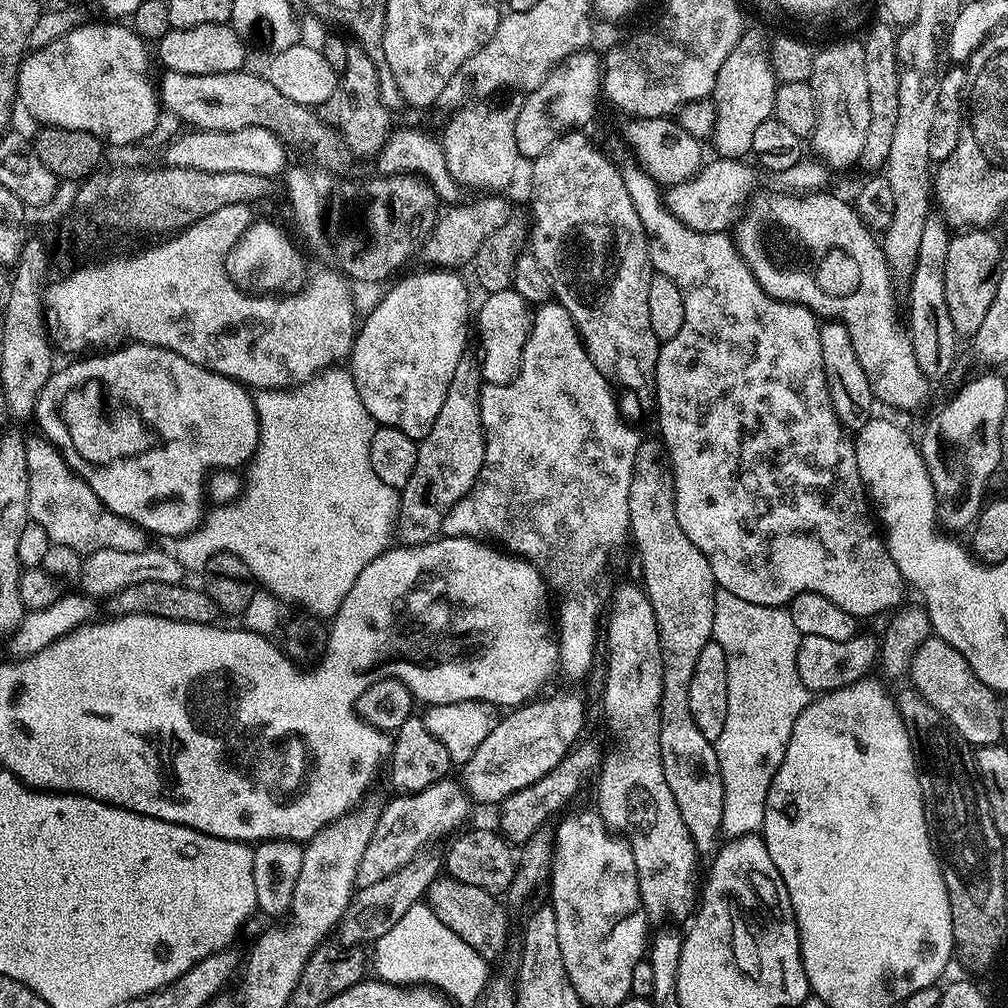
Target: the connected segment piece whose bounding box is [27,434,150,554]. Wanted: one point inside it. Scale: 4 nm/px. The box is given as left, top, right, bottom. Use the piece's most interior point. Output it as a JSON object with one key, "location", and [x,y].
{"location":[86,525]}

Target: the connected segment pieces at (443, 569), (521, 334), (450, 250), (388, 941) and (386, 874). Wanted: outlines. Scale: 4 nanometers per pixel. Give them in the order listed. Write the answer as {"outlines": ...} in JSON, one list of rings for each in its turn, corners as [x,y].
{"outlines":[[[[441,535],[439,538],[430,540],[426,544],[414,544],[411,546],[389,547],[388,551],[378,554],[378,558],[374,558],[374,562],[370,562],[370,566],[366,566],[366,570],[362,570],[362,574],[358,574],[358,582],[354,582],[354,586],[350,590],[350,594],[346,594],[346,602],[342,602],[342,606],[336,611],[334,619],[338,622],[354,622],[352,626],[360,628],[360,636],[358,636],[358,654],[354,654],[352,658],[352,674],[366,674],[366,686],[370,687],[374,682],[379,680],[397,680],[408,686],[413,697],[417,701],[420,700],[424,706],[433,704],[445,704],[446,702],[466,702],[467,700],[485,700],[497,706],[519,706],[525,702],[531,701],[537,695],[536,692],[551,676],[552,671],[555,673],[558,668],[560,658],[560,649],[558,647],[557,637],[554,635],[554,624],[548,621],[548,600],[550,604],[550,589],[540,576],[539,570],[534,567],[528,560],[521,560],[520,557],[509,554],[507,551],[501,550],[499,547],[493,546],[488,542],[471,540],[469,536],[446,536]]],[[[513,287],[487,293],[483,298],[484,305],[480,308],[480,336],[484,339],[484,379],[489,384],[511,384],[524,361],[524,347],[532,333],[534,312],[528,300],[522,298],[522,294],[518,294]]],[[[484,194],[481,200],[472,200],[469,204],[456,202],[449,210],[441,211],[436,225],[432,228],[432,233],[424,241],[422,257],[425,265],[436,270],[460,270],[463,264],[471,265],[475,261],[478,250],[484,245],[484,241],[494,234],[507,222],[510,215],[508,204],[500,194]]],[[[424,902],[410,906],[410,910],[398,918],[394,930],[375,941],[375,948],[375,975],[379,979],[401,986],[433,986],[460,1004],[475,1005],[490,979],[489,961],[462,942],[459,932],[450,930]]],[[[445,778],[432,784],[428,789],[408,795],[397,795],[383,805],[378,826],[374,830],[374,838],[370,838],[370,846],[366,846],[366,854],[362,854],[362,862],[358,866],[356,888],[374,886],[374,882],[382,882],[382,878],[390,878],[406,862],[414,859],[419,852],[425,851],[428,844],[440,831],[450,832],[458,827],[468,816],[470,801],[461,785]]]]}

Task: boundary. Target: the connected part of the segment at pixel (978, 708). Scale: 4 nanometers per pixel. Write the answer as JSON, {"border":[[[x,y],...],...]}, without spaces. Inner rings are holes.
{"border":[[[930,638],[923,646],[917,649],[912,658],[910,669],[911,687],[938,714],[942,714],[948,719],[958,735],[967,744],[973,746],[996,746],[1002,740],[1002,718],[1000,717],[1001,701],[997,693],[987,688],[983,682],[970,670],[966,658],[954,650],[945,640]]]}

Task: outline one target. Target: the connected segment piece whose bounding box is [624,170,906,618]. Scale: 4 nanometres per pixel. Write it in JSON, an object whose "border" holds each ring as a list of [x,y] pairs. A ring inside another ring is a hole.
{"border":[[[643,170],[624,172],[626,190],[630,194],[630,202],[634,202],[634,210],[638,210],[638,218],[642,222],[644,232],[650,241],[648,256],[652,259],[652,267],[659,275],[670,278],[684,291],[686,318],[682,322],[682,330],[674,334],[674,338],[663,341],[660,345],[658,362],[656,363],[655,407],[660,408],[659,439],[664,441],[668,450],[668,459],[672,470],[672,479],[676,485],[676,513],[678,526],[686,533],[686,538],[702,550],[702,554],[710,562],[710,570],[714,574],[717,585],[723,591],[734,594],[734,598],[742,598],[746,602],[754,602],[758,606],[779,608],[788,606],[796,596],[807,592],[816,592],[828,598],[834,605],[846,610],[846,614],[863,618],[876,616],[879,612],[891,613],[901,607],[904,599],[906,581],[899,566],[890,558],[890,550],[878,527],[877,517],[870,507],[870,497],[858,474],[858,458],[856,446],[851,439],[844,440],[846,429],[836,417],[832,399],[828,393],[826,370],[822,366],[822,342],[820,341],[821,321],[815,312],[801,304],[791,304],[785,300],[776,300],[762,290],[762,286],[754,278],[754,274],[746,266],[736,249],[733,237],[723,232],[695,232],[690,230],[668,209],[662,199],[661,185],[651,180]]]}

